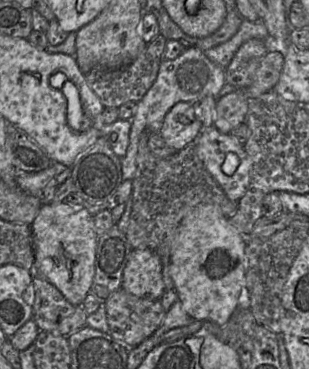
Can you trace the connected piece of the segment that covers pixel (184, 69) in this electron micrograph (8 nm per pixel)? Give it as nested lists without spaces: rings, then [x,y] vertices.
[[[189,47],[175,59],[162,59],[154,83],[137,102],[136,111],[131,119],[129,145],[126,154],[121,158],[122,179],[132,180],[134,178],[141,134],[144,131],[159,132],[167,112],[176,103],[185,101],[193,104],[206,96],[217,99],[235,90],[237,87],[226,83],[225,68],[212,62],[199,48]]]

